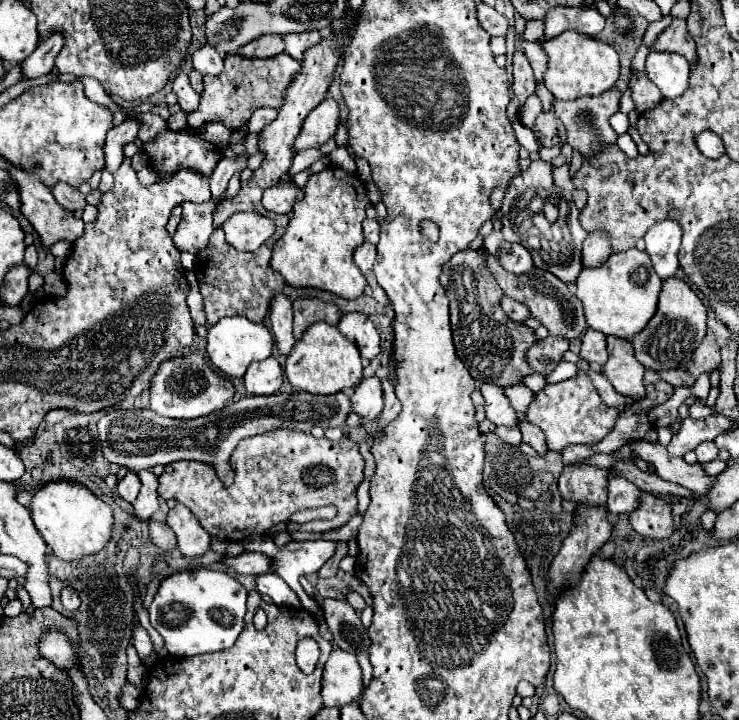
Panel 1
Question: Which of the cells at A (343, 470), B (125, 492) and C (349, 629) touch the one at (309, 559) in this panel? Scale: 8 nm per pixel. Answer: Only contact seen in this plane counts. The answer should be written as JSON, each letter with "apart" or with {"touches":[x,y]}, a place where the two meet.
{"A":{"touches":[254,535]},"B":"apart","C":{"touches":[321,608]}}

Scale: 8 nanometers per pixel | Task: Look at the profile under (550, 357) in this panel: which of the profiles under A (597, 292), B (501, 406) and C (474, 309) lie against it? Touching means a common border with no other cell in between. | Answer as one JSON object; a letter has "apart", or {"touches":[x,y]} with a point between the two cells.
{"A":"apart","B":"apart","C":{"touches":[526,357]}}

